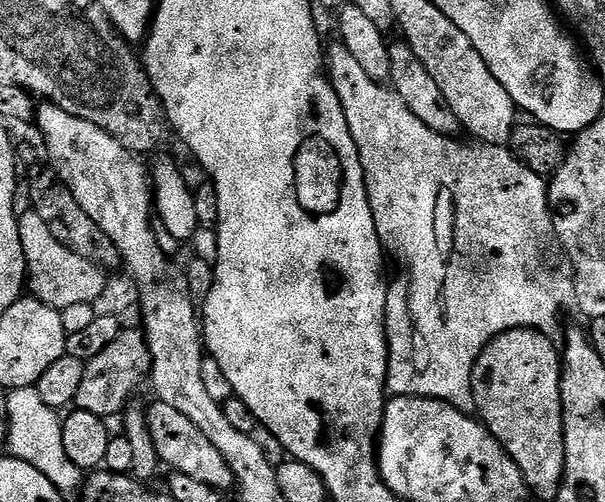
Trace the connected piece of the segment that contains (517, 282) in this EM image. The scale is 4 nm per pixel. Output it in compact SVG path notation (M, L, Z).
M336 45L333 51L331 48L326 63L330 68L332 87L342 101L342 109L346 113L346 121L354 137L354 145L358 145L376 232L387 258L391 262L392 259L396 262L396 280L393 278L388 288L388 304L384 318L384 328L388 330L387 394L392 397L414 395L443 399L460 411L468 411L473 406L472 370L488 342L515 327L530 327L534 331L553 333L552 331L560 327L560 314L576 302L574 268L568 262L556 238L554 212L548 201L549 184L541 176L535 175L525 163L521 163L507 146L471 147L468 143L459 143L461 141L459 138L439 135L434 133L434 129L430 129L430 125L422 125L422 121L418 121L418 117L410 113L406 101L402 101L402 97L398 97L391 86L372 79L370 73L366 73L366 69L358 65L358 57L354 57L354 53L350 53L350 49L346 49L343 45Z

